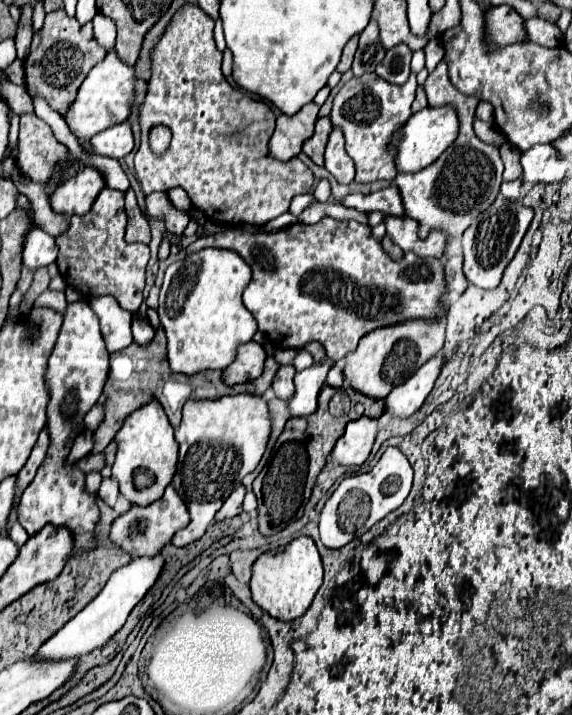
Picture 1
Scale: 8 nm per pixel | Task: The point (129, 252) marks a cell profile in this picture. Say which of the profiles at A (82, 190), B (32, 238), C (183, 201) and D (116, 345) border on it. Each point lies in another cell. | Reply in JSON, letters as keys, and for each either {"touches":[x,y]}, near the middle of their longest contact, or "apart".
{"A":{"touches":[92,205]},"B":{"touches":[56,249]},"C":"apart","D":{"touches":[115,299]}}

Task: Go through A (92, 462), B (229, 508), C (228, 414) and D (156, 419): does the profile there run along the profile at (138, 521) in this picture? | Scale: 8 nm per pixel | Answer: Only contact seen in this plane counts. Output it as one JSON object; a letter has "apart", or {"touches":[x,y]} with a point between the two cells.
{"A":"apart","B":"apart","C":{"touches":[187,510]},"D":{"touches":[153,500]}}

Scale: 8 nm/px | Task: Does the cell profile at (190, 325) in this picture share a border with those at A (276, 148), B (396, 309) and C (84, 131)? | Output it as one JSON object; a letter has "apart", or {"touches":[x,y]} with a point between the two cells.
{"A":"apart","B":{"touches":[247,284]},"C":"apart"}

